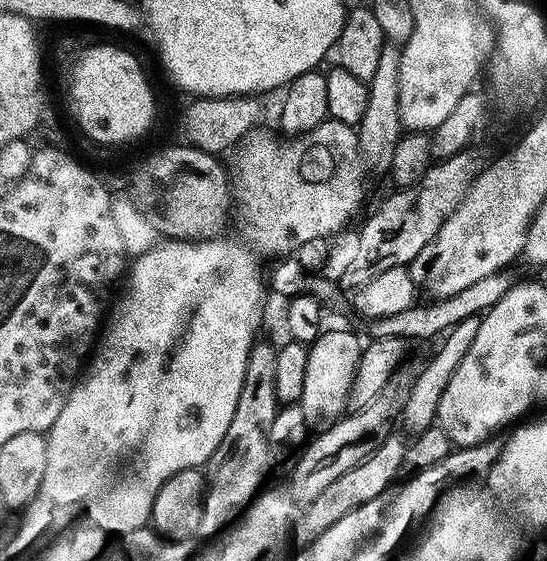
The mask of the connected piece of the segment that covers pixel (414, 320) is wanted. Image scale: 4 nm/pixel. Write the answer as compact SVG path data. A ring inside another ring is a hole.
M504 268L494 270L489 276L482 277L477 280L477 284L473 284L469 288L465 288L461 292L457 292L448 298L440 298L438 300L428 301L428 306L419 306L413 304L409 309L401 312L393 312L393 316L381 316L380 318L370 319L366 323L368 339L379 337L397 337L404 340L410 338L435 338L457 325L459 321L472 319L474 316L482 315L497 304L497 300L501 300L501 296L505 296L505 292L509 292L513 285L513 277L511 278L510 269Z

